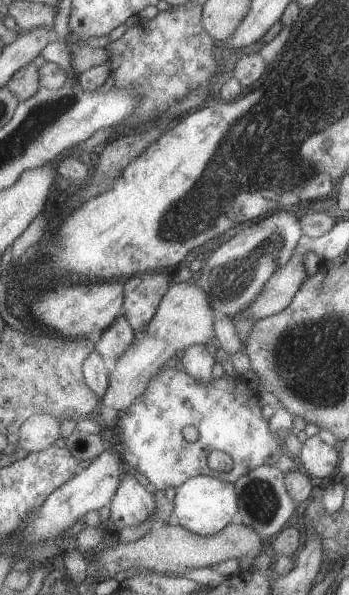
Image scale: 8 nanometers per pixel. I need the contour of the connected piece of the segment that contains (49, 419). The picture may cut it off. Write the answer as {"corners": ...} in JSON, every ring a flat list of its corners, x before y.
{"corners":[[38,413,31,416,19,432,20,444,18,446,28,450,29,453,46,450,56,444,60,438,60,425,62,419,48,413]]}

